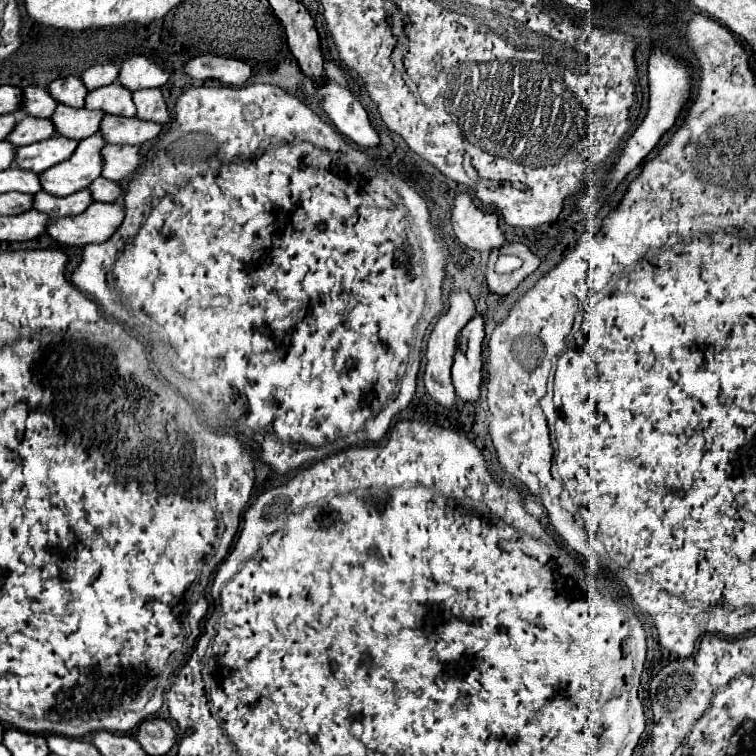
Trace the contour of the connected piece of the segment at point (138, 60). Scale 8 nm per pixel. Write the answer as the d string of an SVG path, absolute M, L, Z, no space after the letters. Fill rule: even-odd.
M136 55L122 63L118 83L128 91L138 91L138 89L162 87L168 81L168 77L170 73L164 67L156 65L152 59L144 55Z

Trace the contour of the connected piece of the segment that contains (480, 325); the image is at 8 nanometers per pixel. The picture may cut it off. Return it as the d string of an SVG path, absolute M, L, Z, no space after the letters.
M476 315L464 329L462 337L466 339L466 351L456 351L452 365L452 383L456 395L462 401L476 403L480 397L482 385L482 341L484 341L484 319Z

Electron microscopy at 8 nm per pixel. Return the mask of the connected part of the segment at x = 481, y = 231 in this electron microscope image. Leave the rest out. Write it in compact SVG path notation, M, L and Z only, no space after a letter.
M468 193L454 197L452 225L456 237L480 253L488 253L506 243L504 233L498 227L498 215L480 211Z

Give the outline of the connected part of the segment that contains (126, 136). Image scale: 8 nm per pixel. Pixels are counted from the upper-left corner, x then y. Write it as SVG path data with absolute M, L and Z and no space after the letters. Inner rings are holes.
M104 115L100 123L100 133L106 143L116 145L144 145L148 141L154 141L162 131L162 125L142 119L128 119L128 117L116 117L116 115Z

